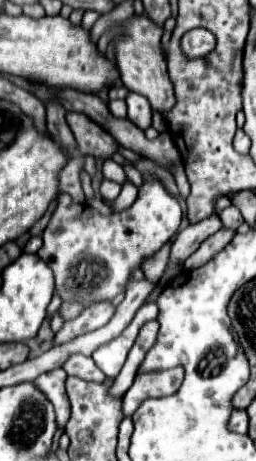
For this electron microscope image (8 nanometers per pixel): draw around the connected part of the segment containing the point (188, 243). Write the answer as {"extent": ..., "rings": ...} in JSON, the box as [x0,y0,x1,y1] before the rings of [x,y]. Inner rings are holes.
{"extent":[168,214,222,268],"rings":[[[212,214],[210,218],[198,222],[198,224],[190,224],[186,230],[182,230],[176,240],[172,242],[170,248],[170,258],[168,258],[168,268],[180,268],[180,264],[198,250],[198,246],[212,236],[214,232],[218,232],[222,228],[222,222],[218,218],[218,214]]]}

